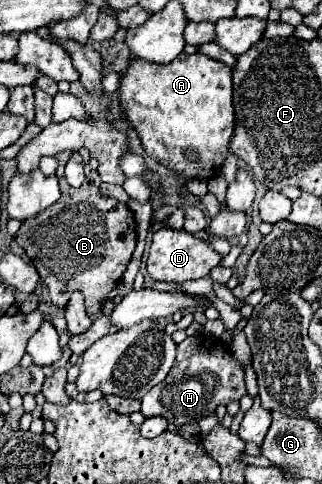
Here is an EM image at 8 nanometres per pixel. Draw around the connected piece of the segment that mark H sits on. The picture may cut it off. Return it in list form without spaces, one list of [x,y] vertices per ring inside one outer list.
[[[198,334],[188,336],[184,342],[178,344],[178,356],[172,370],[142,398],[140,412],[144,416],[164,416],[168,422],[182,426],[200,422],[204,416],[214,414],[220,404],[228,406],[230,402],[240,400],[244,394],[244,372],[234,360],[228,344],[216,336]]]

